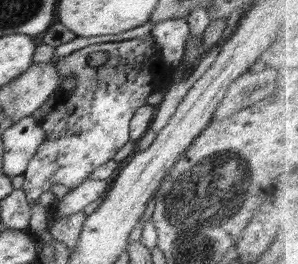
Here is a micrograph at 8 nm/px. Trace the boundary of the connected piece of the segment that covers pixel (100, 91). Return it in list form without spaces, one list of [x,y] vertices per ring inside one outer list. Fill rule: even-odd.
[[[152,34],[145,38],[129,40],[116,43],[96,43],[79,51],[74,51],[72,55],[65,56],[58,62],[54,61],[62,79],[73,75],[76,78],[76,86],[70,90],[70,93],[66,93],[63,102],[54,102],[54,105],[48,111],[42,112],[39,117],[41,119],[38,121],[39,126],[43,129],[43,140],[42,143],[39,143],[34,157],[23,173],[24,185],[21,188],[26,193],[31,205],[32,202],[38,200],[42,193],[51,191],[52,185],[56,183],[65,185],[70,190],[78,187],[88,180],[88,176],[96,167],[114,159],[118,150],[130,141],[130,128],[128,128],[130,127],[130,119],[134,117],[138,107],[147,104],[148,96],[160,83],[160,81],[154,81],[156,68],[165,67],[165,64],[162,61],[162,55],[160,55],[160,47]],[[99,51],[108,55],[106,63],[98,68],[88,65],[88,56]]]

